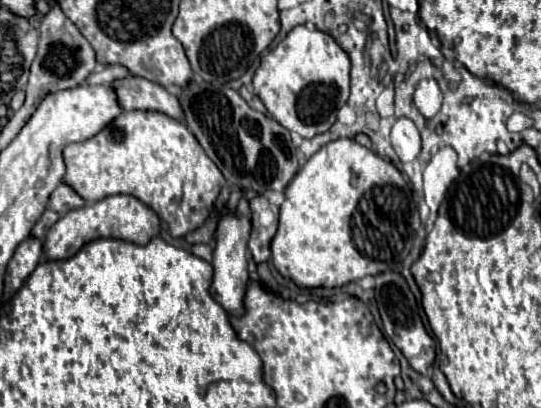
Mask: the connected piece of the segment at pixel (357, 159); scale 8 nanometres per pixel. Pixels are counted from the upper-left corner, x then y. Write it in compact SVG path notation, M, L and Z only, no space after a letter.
M337 139L327 143L325 147L321 147L321 151L317 151L301 169L299 173L293 177L293 181L287 185L285 191L285 201L281 205L281 213L279 213L279 229L277 235L271 241L271 255L273 255L273 265L277 267L277 271L289 279L293 279L299 287L341 287L345 283L363 279L367 275L379 275L387 269L391 269L395 265L395 261L401 261L407 251L413 245L413 237L415 237L415 225L413 225L413 217L415 211L411 207L411 189L407 185L407 179L403 177L403 173L391 163L385 161L383 157L379 157L377 153L373 153L371 149L363 147L361 143L357 143L355 139Z

